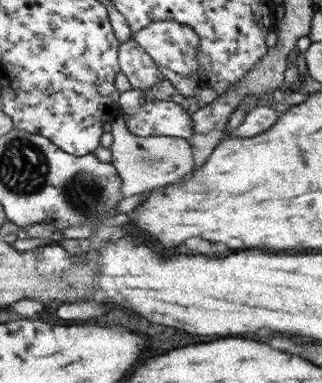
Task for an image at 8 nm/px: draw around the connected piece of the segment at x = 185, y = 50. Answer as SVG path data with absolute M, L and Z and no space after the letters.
M158 21L133 33L133 39L156 64L185 78L196 78L201 73L197 59L200 40L192 27Z

